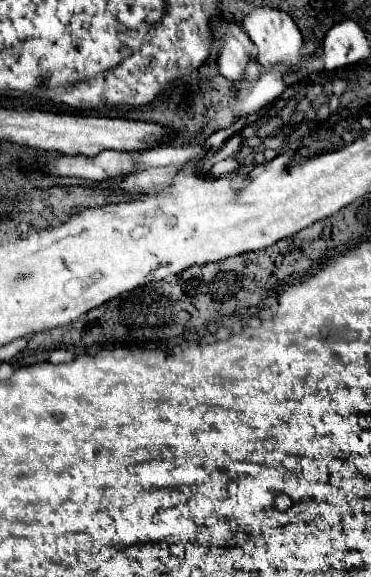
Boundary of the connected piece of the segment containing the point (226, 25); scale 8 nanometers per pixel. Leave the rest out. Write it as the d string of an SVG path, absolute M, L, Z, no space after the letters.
M221 21L221 41L223 49L219 55L219 73L237 83L243 79L245 67L251 59L255 59L255 45L249 35L233 21Z

